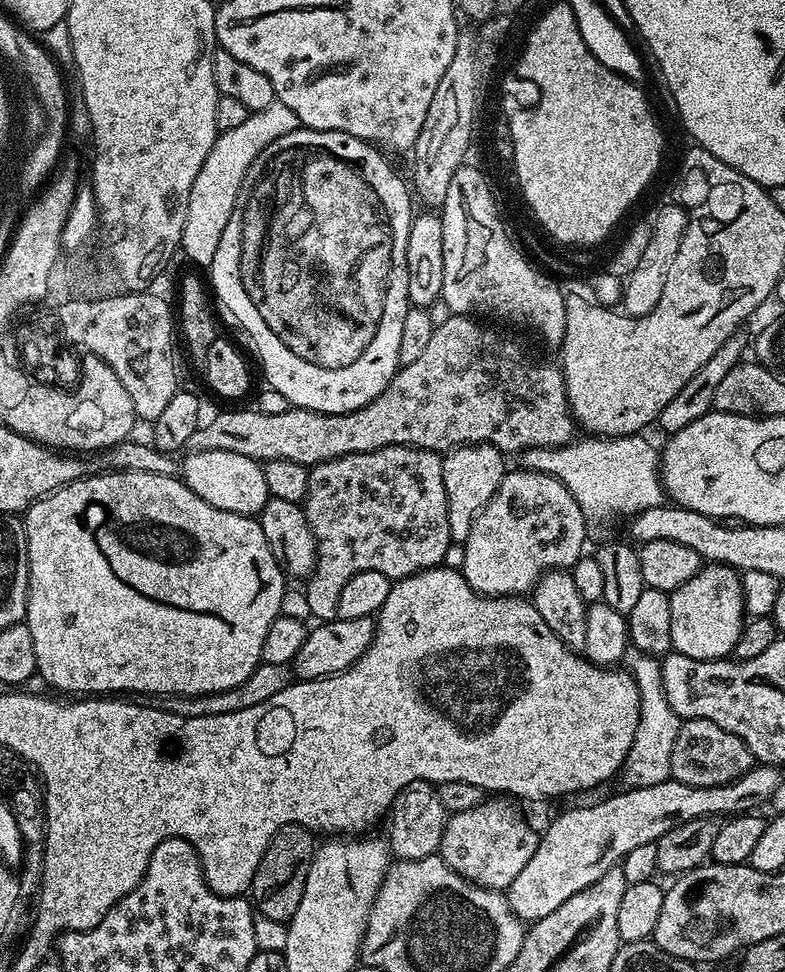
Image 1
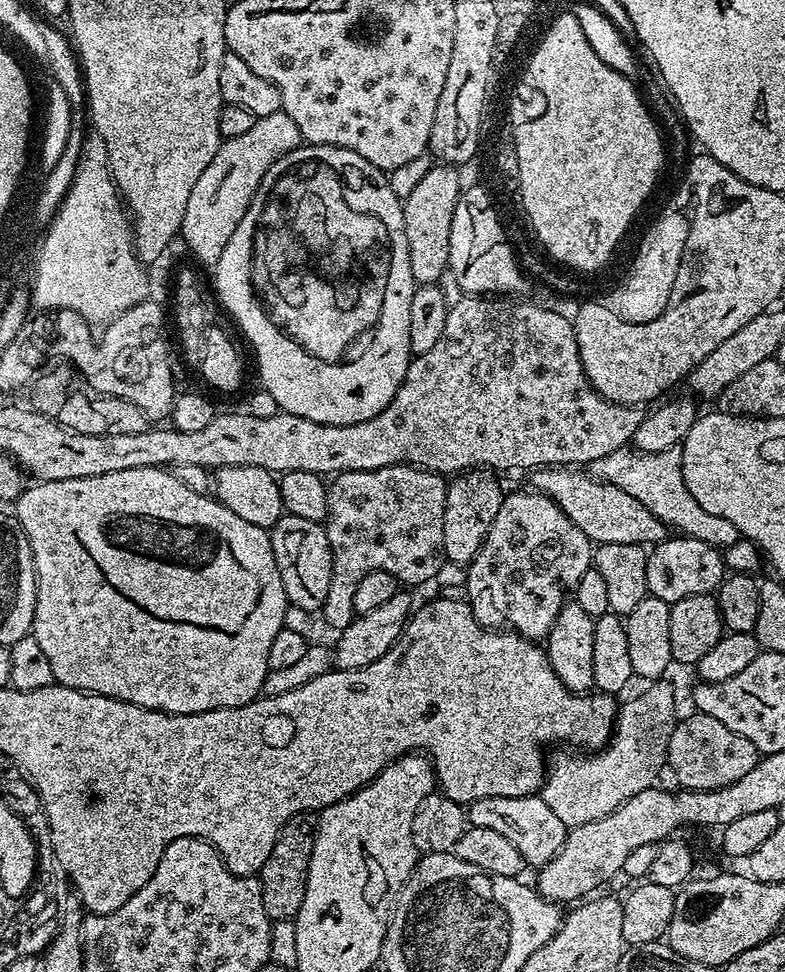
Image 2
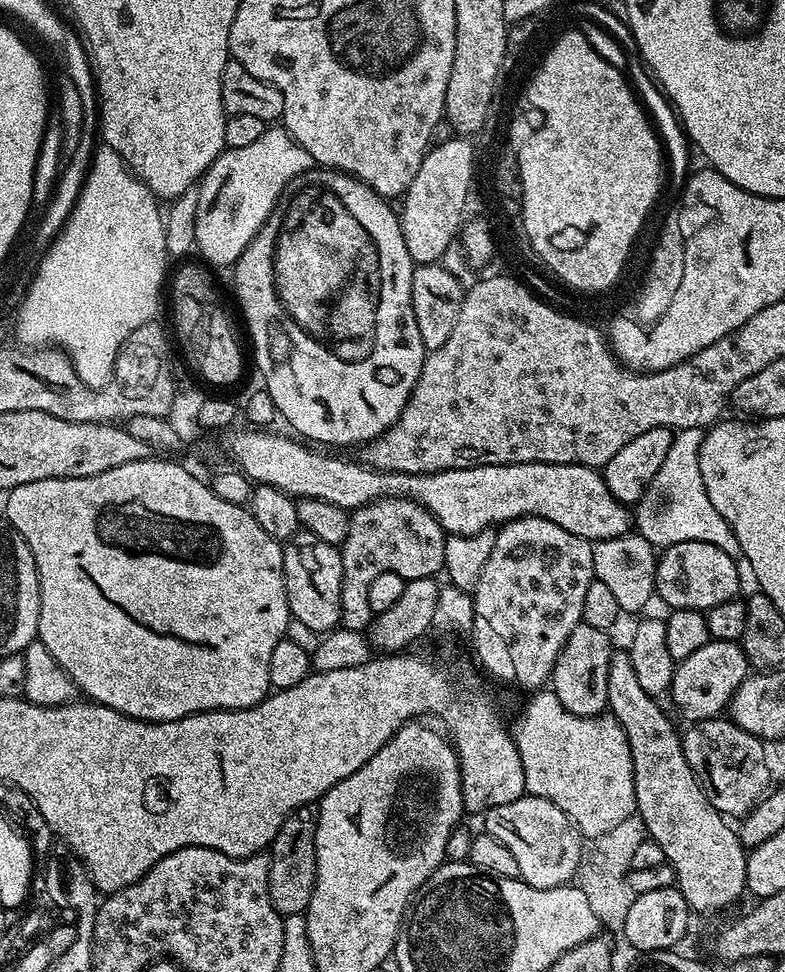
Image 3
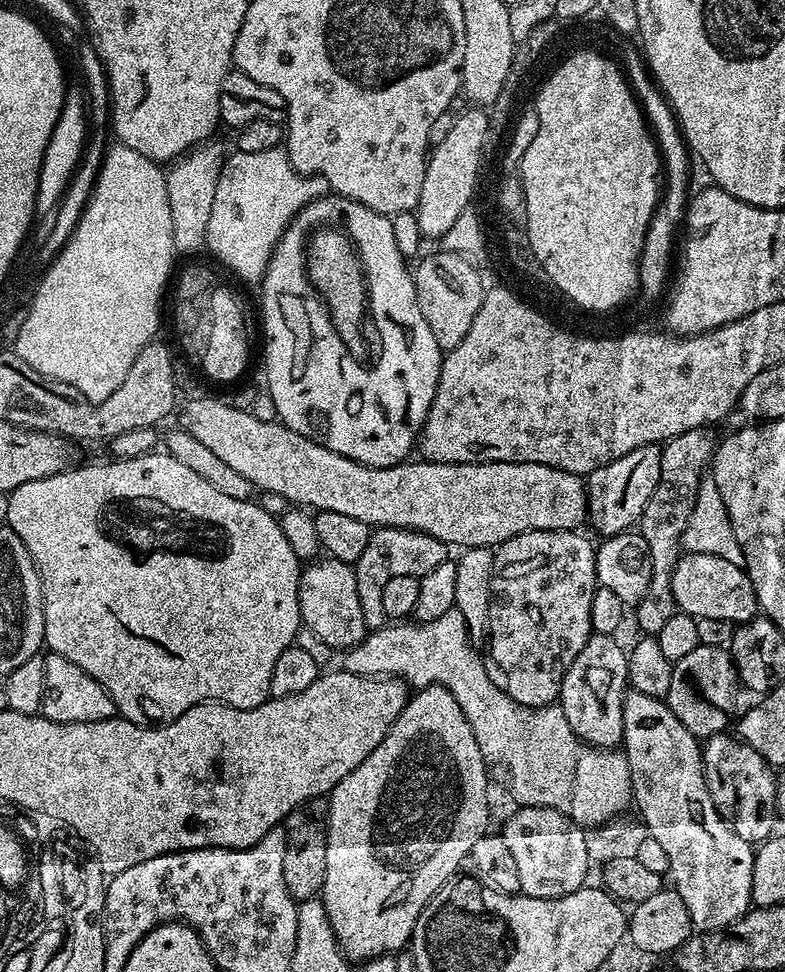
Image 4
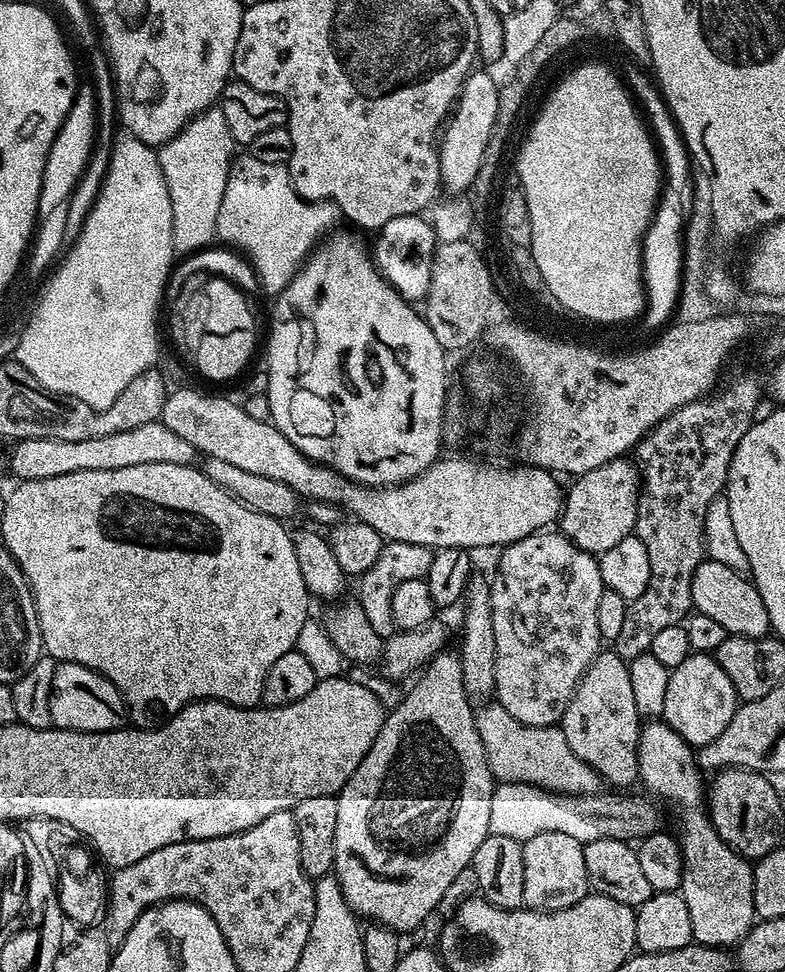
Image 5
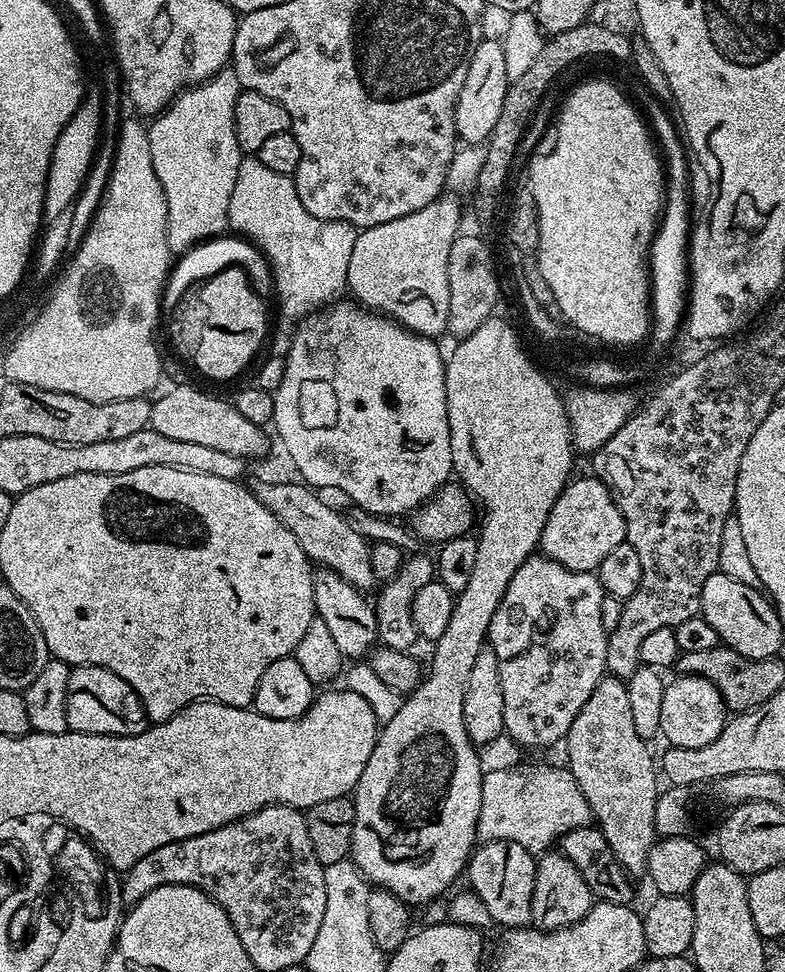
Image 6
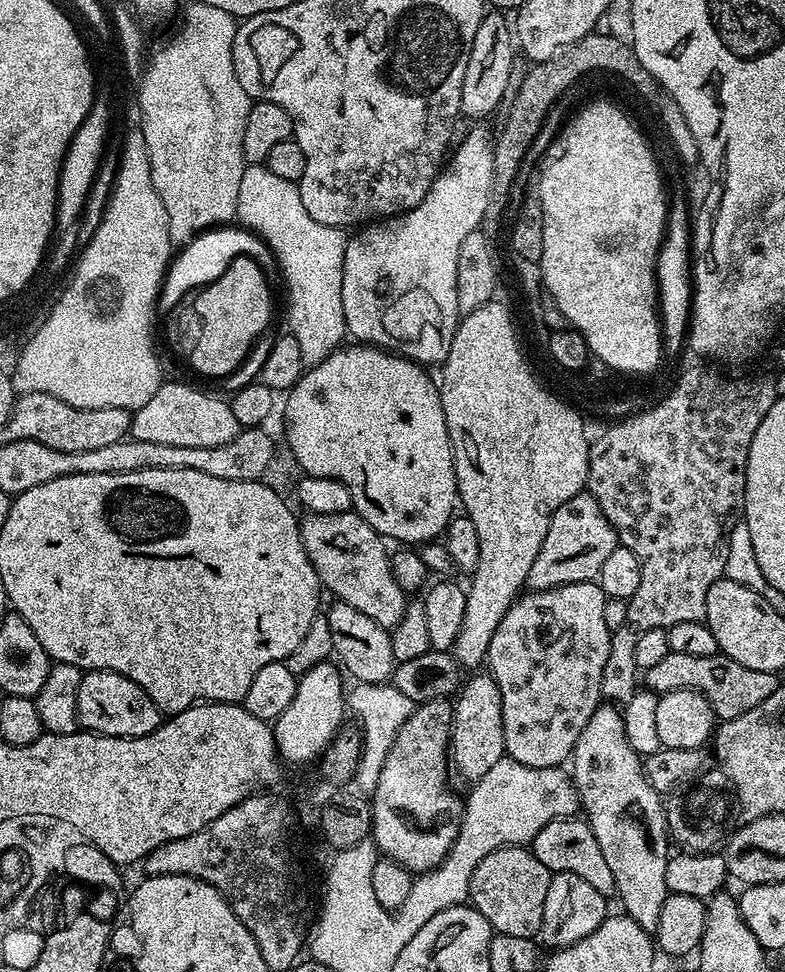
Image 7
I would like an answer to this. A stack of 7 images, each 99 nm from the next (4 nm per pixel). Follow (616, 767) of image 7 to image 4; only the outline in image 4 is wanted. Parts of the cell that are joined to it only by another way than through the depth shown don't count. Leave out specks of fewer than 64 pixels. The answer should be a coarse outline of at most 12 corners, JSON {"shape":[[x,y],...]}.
{"shape":[[592,635],[562,678],[558,707],[576,739],[624,739],[628,654]]}

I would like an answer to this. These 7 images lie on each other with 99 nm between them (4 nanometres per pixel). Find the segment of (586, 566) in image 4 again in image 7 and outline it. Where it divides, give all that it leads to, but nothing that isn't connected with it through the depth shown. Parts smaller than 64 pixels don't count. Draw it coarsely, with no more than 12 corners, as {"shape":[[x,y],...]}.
{"shape":[[525,591],[486,661],[507,759],[558,768],[602,703],[604,591]]}

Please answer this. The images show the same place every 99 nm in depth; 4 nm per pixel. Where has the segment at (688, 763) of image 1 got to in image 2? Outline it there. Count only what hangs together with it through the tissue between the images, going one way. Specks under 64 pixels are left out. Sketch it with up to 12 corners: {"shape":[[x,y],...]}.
{"shape":[[693,711],[670,736],[681,789],[718,790],[761,755],[750,738]]}

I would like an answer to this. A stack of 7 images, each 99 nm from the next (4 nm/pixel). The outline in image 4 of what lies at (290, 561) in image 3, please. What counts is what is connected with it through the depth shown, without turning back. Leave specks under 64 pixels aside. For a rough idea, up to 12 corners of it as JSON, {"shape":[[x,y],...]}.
{"shape":[[313,558],[301,567],[303,627],[333,650],[362,642],[353,565]]}

